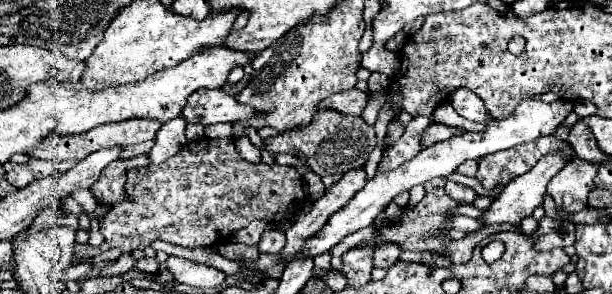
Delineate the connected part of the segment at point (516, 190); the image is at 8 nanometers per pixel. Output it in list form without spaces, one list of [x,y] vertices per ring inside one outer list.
[[[553,152],[551,156],[543,156],[543,160],[539,160],[539,164],[535,164],[535,168],[531,168],[531,172],[525,172],[523,176],[517,176],[515,180],[511,180],[503,192],[499,196],[493,198],[491,206],[483,212],[483,216],[479,216],[479,222],[483,226],[493,226],[493,224],[519,224],[521,218],[533,214],[535,206],[539,206],[543,202],[543,194],[547,188],[547,182],[559,172],[563,170],[563,166],[569,160],[563,160],[563,152]]]

